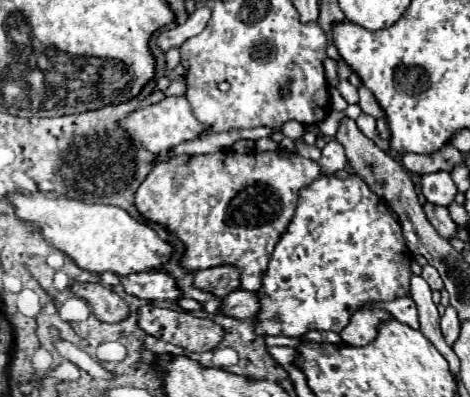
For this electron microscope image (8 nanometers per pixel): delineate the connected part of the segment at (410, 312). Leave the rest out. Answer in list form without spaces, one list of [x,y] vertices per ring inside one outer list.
[[[407,295],[391,302],[372,302],[365,304],[360,309],[381,308],[386,309],[394,318],[403,324],[418,330],[420,328],[417,316],[417,308],[412,298]]]

